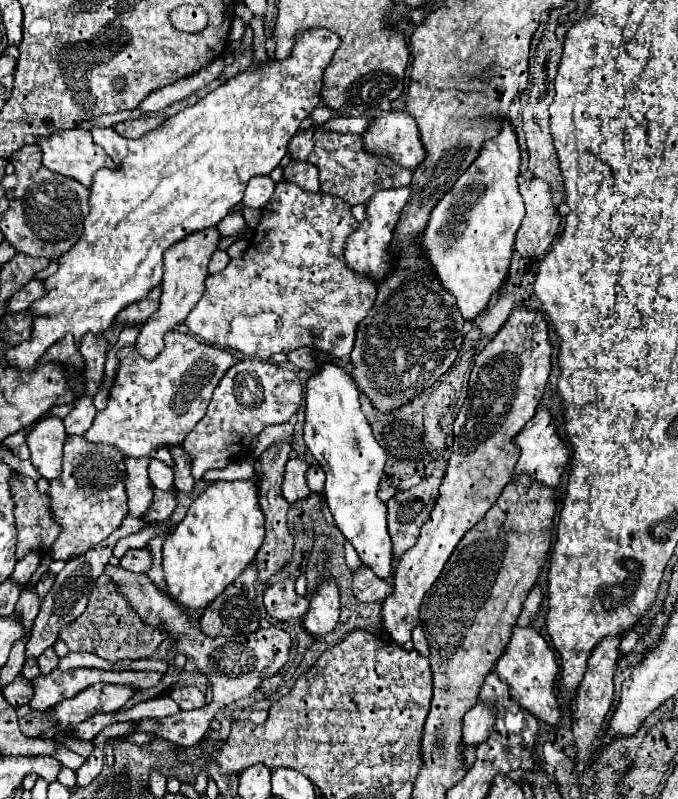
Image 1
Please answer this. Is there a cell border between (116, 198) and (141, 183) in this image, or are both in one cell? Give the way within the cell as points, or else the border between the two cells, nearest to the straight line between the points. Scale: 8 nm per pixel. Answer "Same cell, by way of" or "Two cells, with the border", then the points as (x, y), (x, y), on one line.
Same cell, by way of (128, 191)

